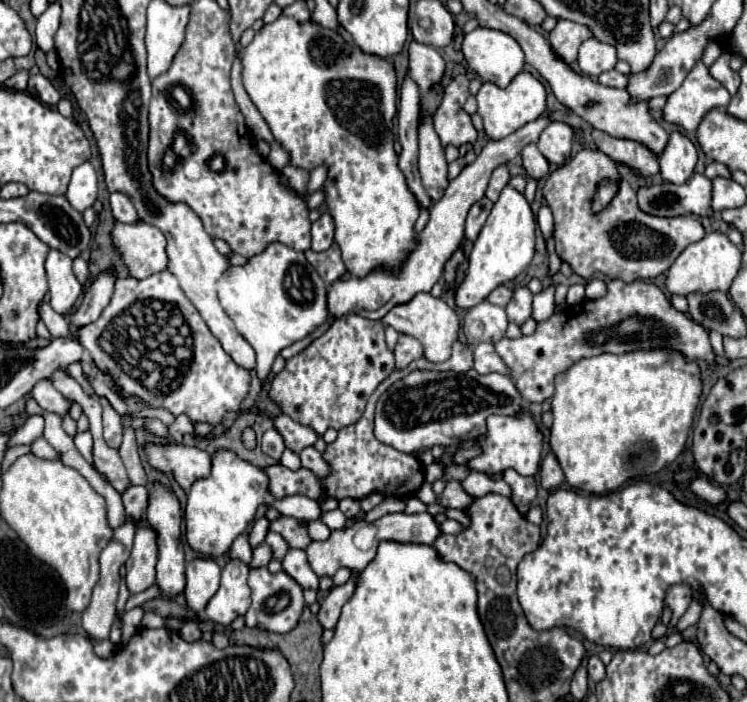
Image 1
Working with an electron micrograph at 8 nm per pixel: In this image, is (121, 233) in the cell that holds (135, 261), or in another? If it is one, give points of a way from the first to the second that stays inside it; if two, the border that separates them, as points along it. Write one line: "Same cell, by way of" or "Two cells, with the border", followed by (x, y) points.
Same cell, by way of (128, 249)

